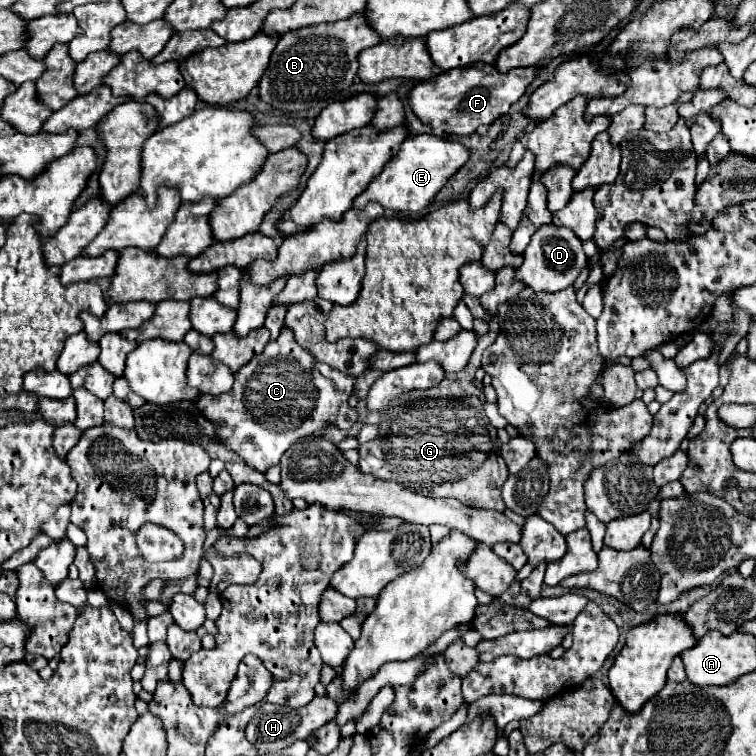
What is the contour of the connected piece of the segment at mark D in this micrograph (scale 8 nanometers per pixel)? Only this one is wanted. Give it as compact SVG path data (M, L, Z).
M550 223L550 225L542 225L532 235L530 245L524 251L524 263L516 269L516 279L524 281L534 291L554 293L554 291L562 291L562 289L570 287L586 263L588 263L588 259L582 249L582 241L574 235L574 231L556 227Z

